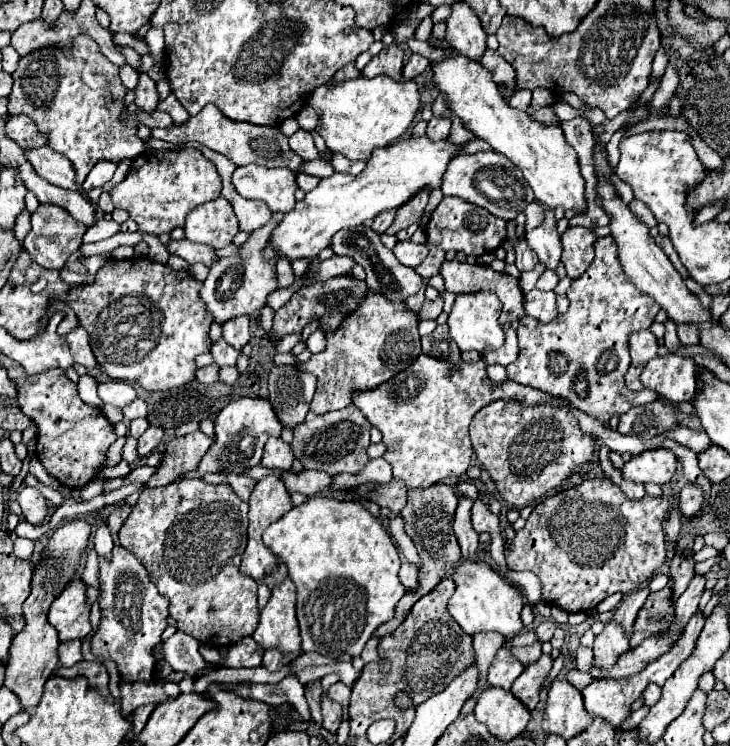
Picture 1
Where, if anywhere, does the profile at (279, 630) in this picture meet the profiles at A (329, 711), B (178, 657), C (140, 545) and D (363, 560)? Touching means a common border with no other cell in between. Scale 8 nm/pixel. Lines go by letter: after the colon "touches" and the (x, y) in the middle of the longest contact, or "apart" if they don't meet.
A: apart
B: apart
C: touches (258, 623)
D: touches (295, 610)

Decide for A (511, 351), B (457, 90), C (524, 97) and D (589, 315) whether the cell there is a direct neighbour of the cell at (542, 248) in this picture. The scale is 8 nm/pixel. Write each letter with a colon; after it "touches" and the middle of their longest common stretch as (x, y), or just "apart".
A: apart
B: touches (548, 205)
C: apart
D: apart

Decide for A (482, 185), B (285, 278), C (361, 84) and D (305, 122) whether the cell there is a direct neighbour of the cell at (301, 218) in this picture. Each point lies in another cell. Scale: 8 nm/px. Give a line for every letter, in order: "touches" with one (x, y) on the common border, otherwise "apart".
A: touches (446, 168)
B: touches (285, 258)
C: touches (386, 146)
D: apart

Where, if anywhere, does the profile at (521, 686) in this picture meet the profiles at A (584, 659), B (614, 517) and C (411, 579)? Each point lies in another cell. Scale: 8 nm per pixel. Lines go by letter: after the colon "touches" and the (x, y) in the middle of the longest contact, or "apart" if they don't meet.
A: apart
B: apart
C: apart

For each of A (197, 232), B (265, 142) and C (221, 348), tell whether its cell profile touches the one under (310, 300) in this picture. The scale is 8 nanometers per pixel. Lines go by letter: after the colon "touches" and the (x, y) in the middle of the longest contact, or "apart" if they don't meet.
A: apart
B: apart
C: apart

